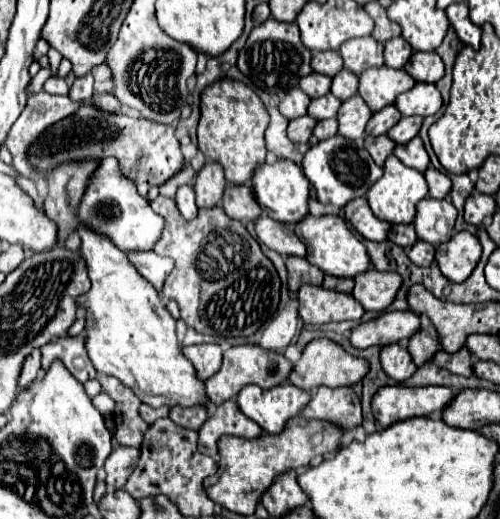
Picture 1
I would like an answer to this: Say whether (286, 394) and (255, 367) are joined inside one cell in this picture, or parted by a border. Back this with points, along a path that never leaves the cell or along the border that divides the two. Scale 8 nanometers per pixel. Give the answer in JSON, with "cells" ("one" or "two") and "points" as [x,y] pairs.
{"cells":"two","points":[[234,399],[246,385],[254,384],[264,389],[271,389],[286,381]]}

